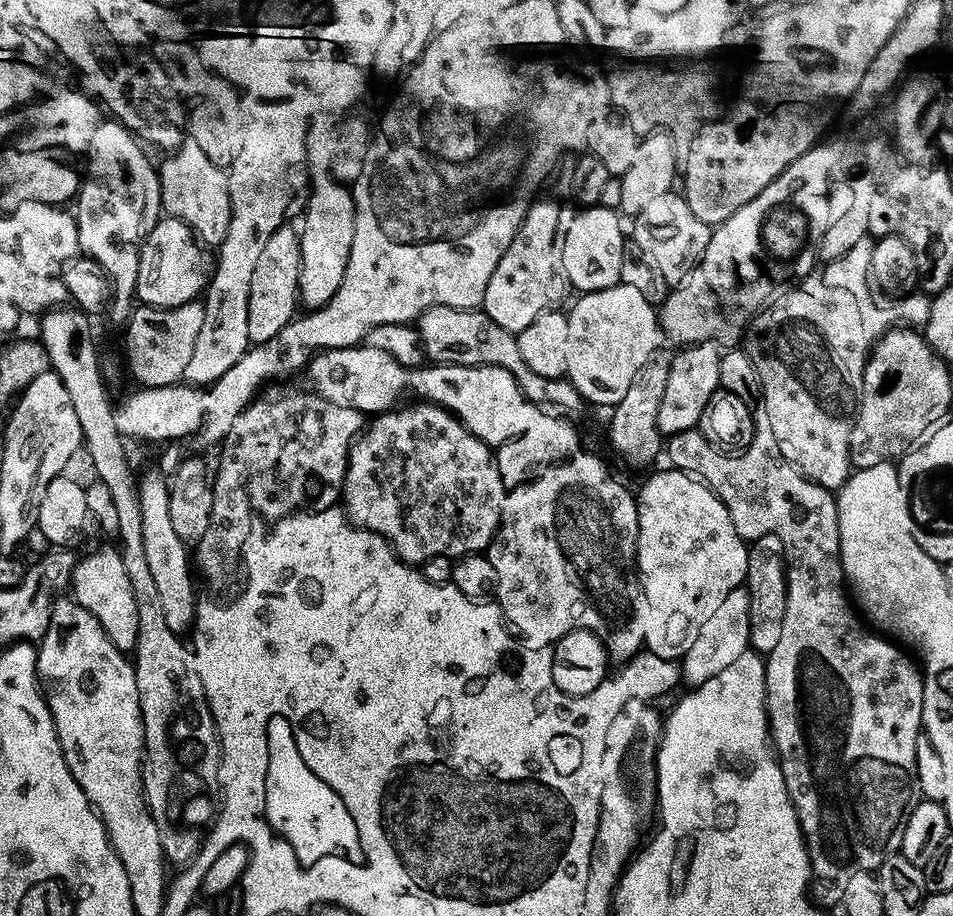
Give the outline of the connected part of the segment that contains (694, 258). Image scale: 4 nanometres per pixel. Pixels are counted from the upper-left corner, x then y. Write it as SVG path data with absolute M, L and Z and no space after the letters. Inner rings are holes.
M673 190L654 198L631 221L630 240L636 243L641 252L643 263L653 273L656 272L668 283L668 286L678 286L696 268L696 264L704 256L706 246L710 246L713 225L702 222L702 218L694 218L690 214L689 206L685 203L683 195Z

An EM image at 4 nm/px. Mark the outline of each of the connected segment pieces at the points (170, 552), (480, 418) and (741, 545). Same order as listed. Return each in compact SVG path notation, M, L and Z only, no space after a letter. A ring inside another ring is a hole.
M148 476L138 484L140 510L142 512L142 546L146 549L146 562L154 578L154 587L158 589L158 599L166 613L166 626L177 634L184 634L193 627L198 600L192 589L193 565L190 563L189 545L178 538L174 526L170 523L170 498L168 484L160 476ZM185 631L185 632L184 632Z
M437 363L435 366L420 366L420 376L412 376L412 380L428 392L428 402L440 405L458 417L489 446L499 446L522 434L541 411L524 396L515 378L496 365Z
M679 470L656 472L638 491L638 542L636 543L636 570L640 587L649 605L661 608L668 616L655 617L654 628L660 633L650 644L650 651L669 662L679 661L694 646L698 630L714 615L714 610L726 599L730 590L741 587L748 579L749 545L734 530L734 522L726 506L712 493L703 480Z

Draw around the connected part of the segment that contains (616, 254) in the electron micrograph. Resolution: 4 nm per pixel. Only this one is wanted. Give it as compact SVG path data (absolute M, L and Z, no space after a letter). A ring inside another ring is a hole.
M588 206L573 215L570 230L566 230L566 242L562 242L562 266L566 266L566 278L577 293L606 290L621 283L626 232L620 229L619 219L613 209L601 206Z

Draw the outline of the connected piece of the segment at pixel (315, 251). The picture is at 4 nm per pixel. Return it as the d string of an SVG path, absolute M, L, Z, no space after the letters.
M320 174L315 177L317 180L312 184L312 197L302 212L304 229L300 232L298 247L300 250L300 295L298 297L305 309L315 310L323 308L334 298L338 286L342 286L342 278L346 274L346 262L350 258L350 246L354 238L354 222L356 221L356 203L352 201L352 193L328 174Z

